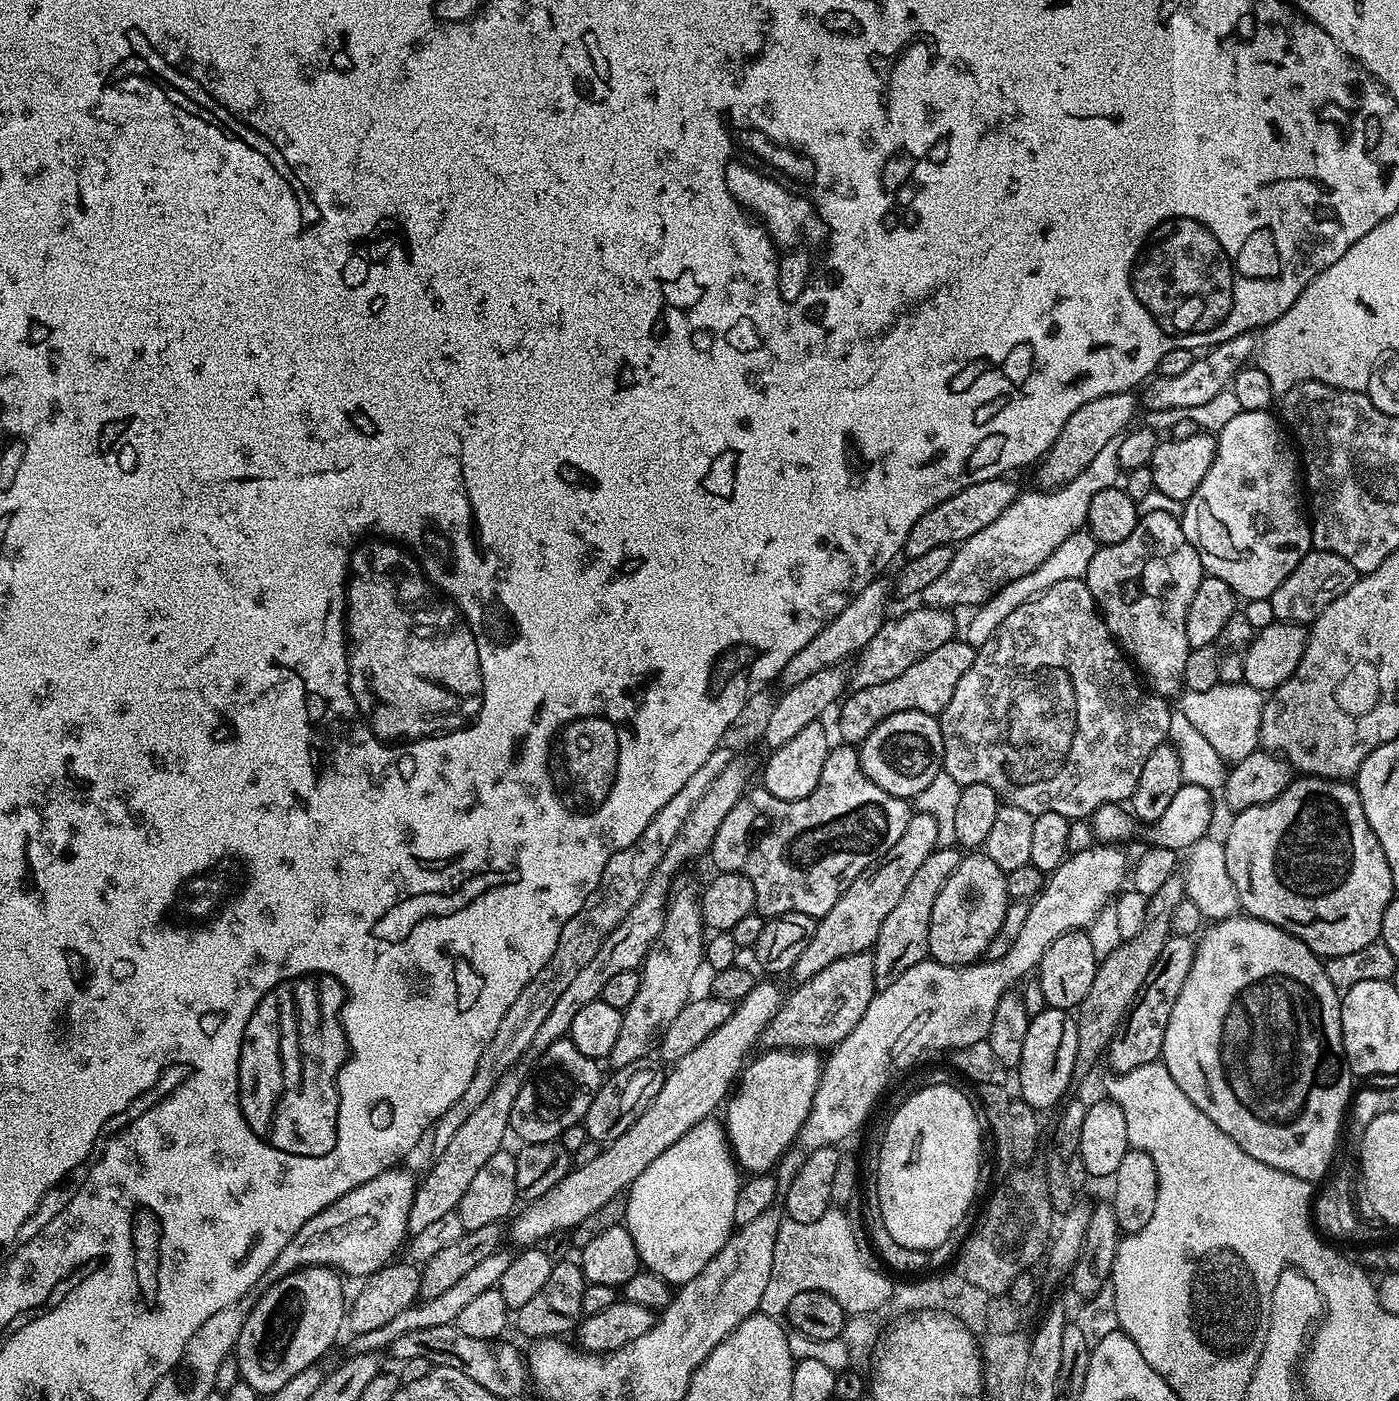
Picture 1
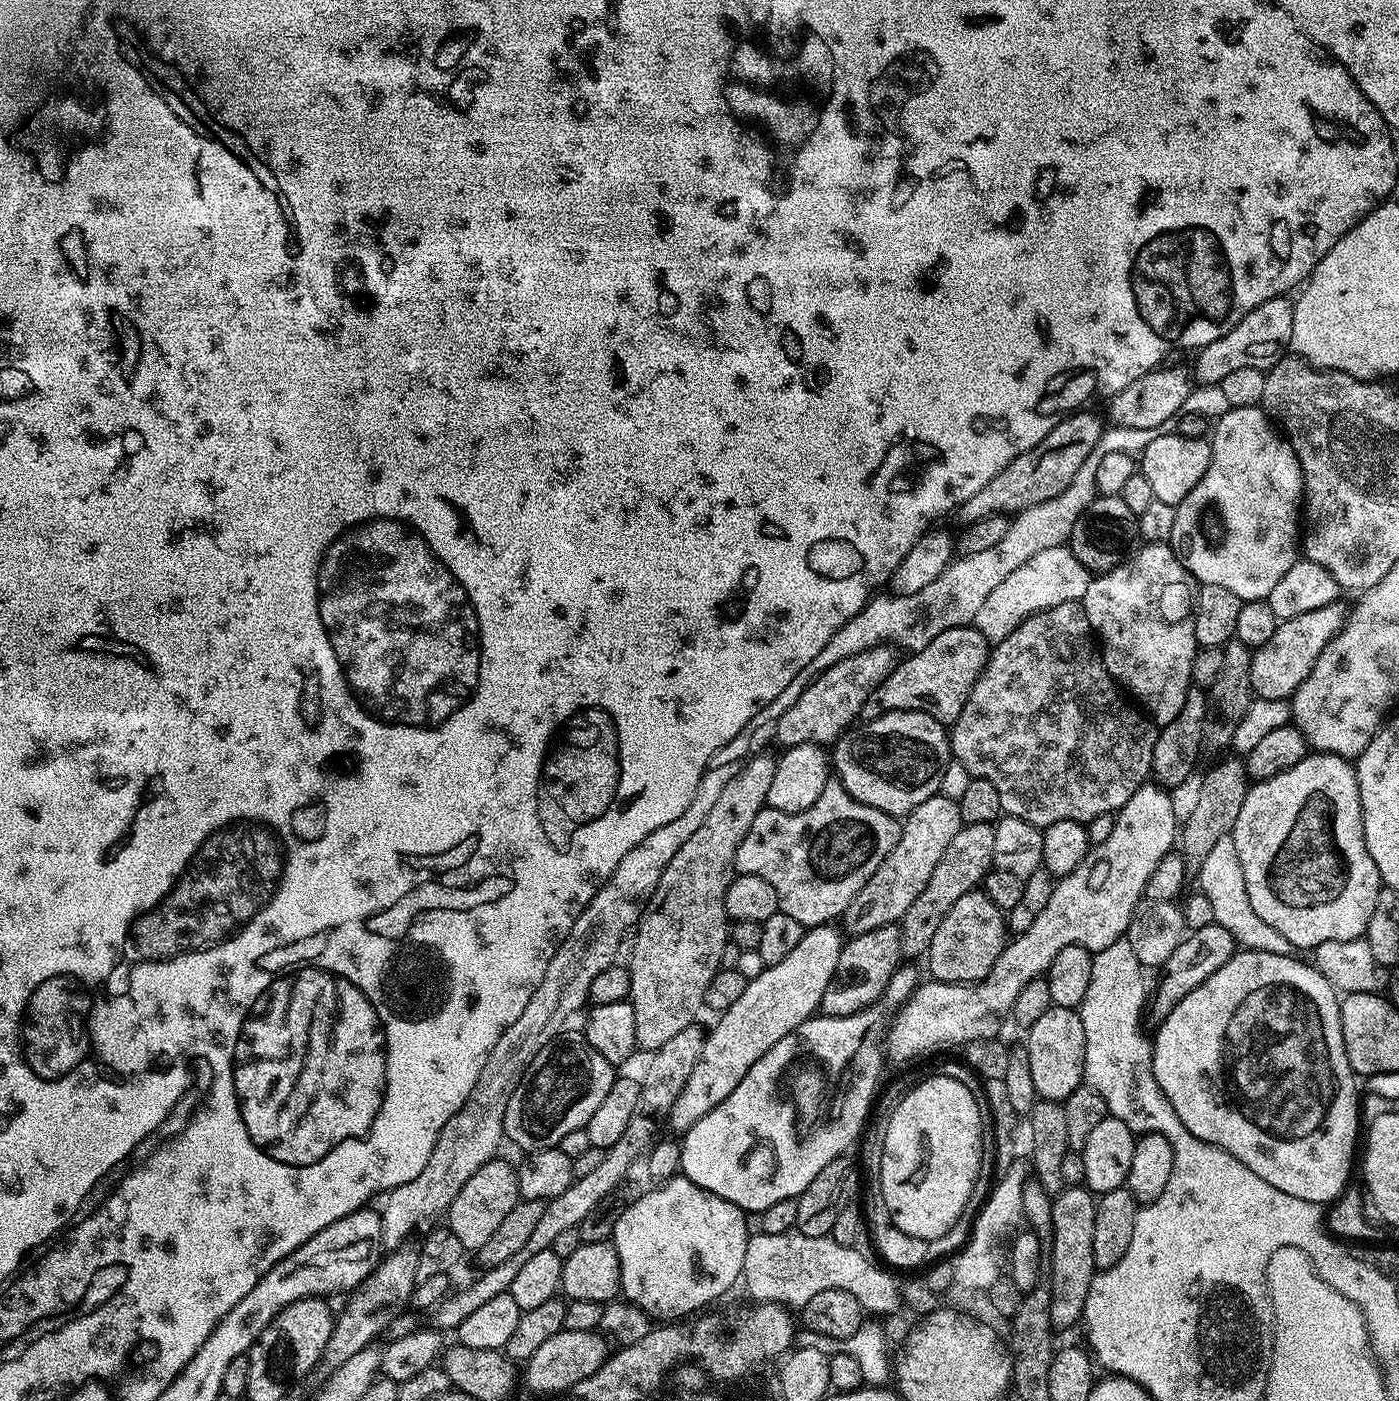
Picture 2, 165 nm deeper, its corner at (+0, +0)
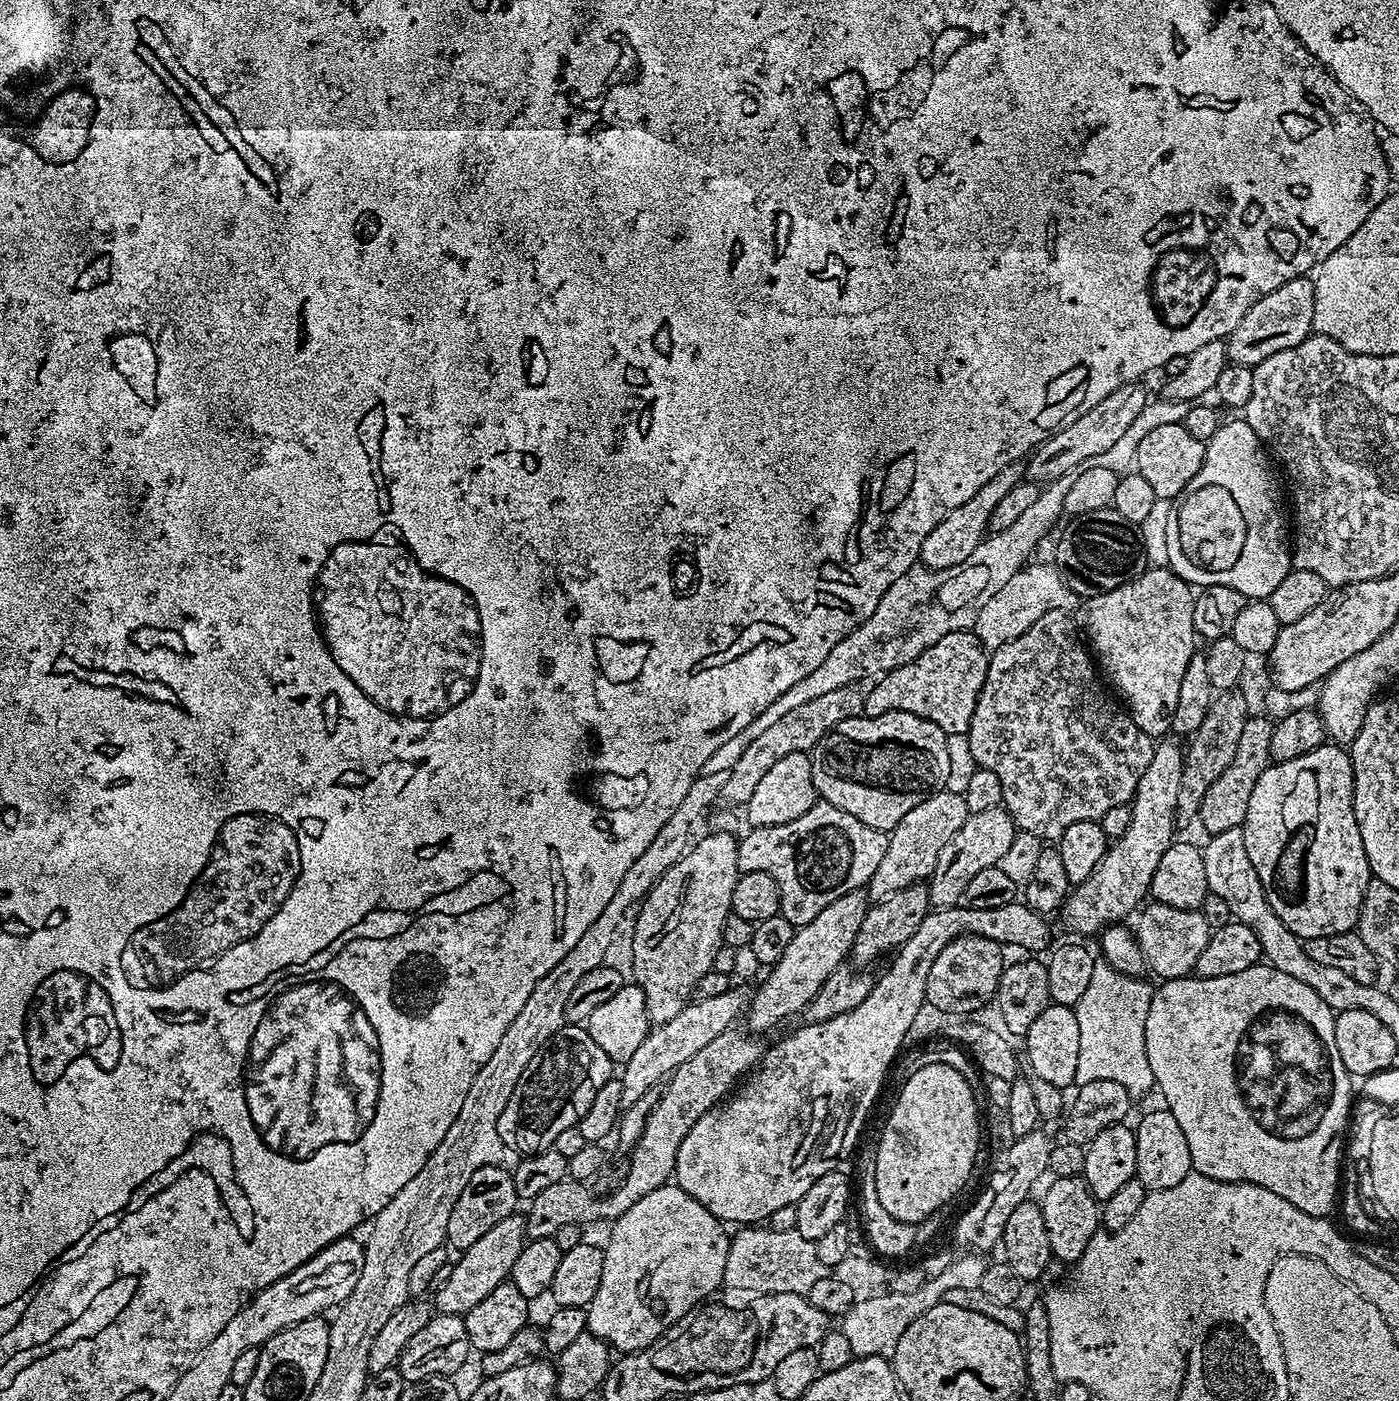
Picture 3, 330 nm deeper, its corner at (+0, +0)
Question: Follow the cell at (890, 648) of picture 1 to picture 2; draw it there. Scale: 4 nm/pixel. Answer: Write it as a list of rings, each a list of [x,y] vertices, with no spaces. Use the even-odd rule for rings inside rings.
[[[887,643],[875,644],[850,658],[842,658],[834,666],[819,673],[805,692],[797,695],[795,702],[775,720],[776,740],[780,746],[794,744],[835,745],[836,741],[853,727],[852,719],[859,717],[862,706],[873,688],[889,676],[898,663],[897,649]]]

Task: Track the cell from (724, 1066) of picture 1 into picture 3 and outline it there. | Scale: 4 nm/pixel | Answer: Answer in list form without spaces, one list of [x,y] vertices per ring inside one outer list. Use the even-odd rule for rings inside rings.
[[[863,891],[851,892],[826,906],[814,922],[806,922],[797,927],[786,954],[778,963],[771,965],[768,977],[752,993],[752,1001],[746,1009],[746,1021],[753,1033],[764,1034],[767,1028],[783,1022],[795,1012],[803,1013],[808,1004],[818,994],[818,990],[849,959],[862,918],[866,918],[870,901]]]

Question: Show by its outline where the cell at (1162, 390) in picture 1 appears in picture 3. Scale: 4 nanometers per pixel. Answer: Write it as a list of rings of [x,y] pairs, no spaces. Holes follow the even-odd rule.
[[[1300,277],[1283,283],[1259,299],[1243,315],[1241,322],[1226,338],[1225,348],[1231,363],[1256,367],[1271,354],[1280,353],[1311,335],[1314,316],[1314,286],[1311,277]]]

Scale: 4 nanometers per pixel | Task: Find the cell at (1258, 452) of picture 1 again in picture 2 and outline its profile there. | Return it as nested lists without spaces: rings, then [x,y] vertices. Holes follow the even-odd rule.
[[[1263,407],[1229,408],[1228,412],[1224,416],[1219,417],[1214,425],[1216,425],[1216,429],[1213,430],[1212,436],[1210,435],[1210,443],[1212,445],[1210,466],[1206,470],[1204,480],[1198,482],[1198,486],[1194,486],[1194,490],[1190,490],[1190,494],[1186,494],[1186,498],[1182,498],[1180,504],[1175,505],[1176,513],[1174,514],[1174,528],[1170,544],[1176,555],[1184,561],[1184,567],[1187,568],[1188,573],[1200,584],[1226,586],[1226,590],[1230,590],[1230,594],[1234,594],[1242,602],[1246,600],[1262,600],[1267,598],[1270,590],[1274,590],[1278,578],[1282,578],[1282,574],[1286,574],[1286,570],[1290,570],[1290,566],[1294,566],[1294,562],[1298,559],[1298,545],[1302,540],[1304,475],[1300,469],[1298,458],[1290,446],[1290,442],[1281,435],[1277,425],[1273,423]]]

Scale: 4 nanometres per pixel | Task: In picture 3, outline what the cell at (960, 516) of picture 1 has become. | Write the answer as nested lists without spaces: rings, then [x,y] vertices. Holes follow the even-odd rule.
[[[1140,382],[1118,386],[1118,390],[1114,390],[1114,394],[1106,394],[1106,398],[1102,398],[1102,402],[1098,402],[1098,406],[1086,410],[1086,414],[1082,414],[1082,418],[1078,418],[1074,422],[1064,425],[1060,431],[1052,433],[1027,457],[1027,479],[1037,482],[1057,480],[1070,470],[1083,468],[1086,458],[1100,457],[1105,450],[1110,450],[1110,446],[1115,446],[1121,440],[1123,432],[1150,403],[1150,395],[1148,396],[1144,386]]]

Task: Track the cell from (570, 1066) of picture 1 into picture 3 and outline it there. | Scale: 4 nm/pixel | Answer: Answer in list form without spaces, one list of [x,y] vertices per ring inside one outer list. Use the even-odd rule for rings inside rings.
[[[565,1023],[564,1027],[560,1028],[556,1033],[546,1041],[534,1054],[534,1058],[530,1058],[530,1066],[526,1066],[526,1070],[522,1070],[522,1078],[518,1078],[518,1086],[514,1086],[514,1094],[510,1094],[510,1102],[506,1102],[506,1110],[502,1110],[502,1114],[498,1118],[498,1134],[500,1140],[506,1148],[513,1148],[521,1154],[531,1154],[533,1152],[542,1152],[551,1149],[554,1138],[558,1138],[558,1134],[562,1134],[562,1130],[567,1128],[577,1127],[580,1119],[586,1114],[586,1110],[590,1110],[590,1102],[594,1102],[594,1094],[598,1094],[598,1090],[602,1090],[602,1086],[606,1081],[613,1079],[614,1065],[611,1058],[605,1054],[597,1044],[594,1043],[594,1038],[590,1038],[587,1027],[579,1024]]]

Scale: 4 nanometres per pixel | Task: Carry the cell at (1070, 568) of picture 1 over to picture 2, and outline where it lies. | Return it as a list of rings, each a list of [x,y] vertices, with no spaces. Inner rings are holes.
[[[1067,545],[1040,550],[994,588],[975,614],[972,626],[979,630],[989,644],[1000,643],[1033,613],[1066,601],[1083,601],[1091,577],[1088,568],[1078,562],[1078,558],[1074,557],[1072,549]]]

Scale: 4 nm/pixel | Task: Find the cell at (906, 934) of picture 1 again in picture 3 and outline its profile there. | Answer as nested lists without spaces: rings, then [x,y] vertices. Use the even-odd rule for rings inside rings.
[[[1003,806],[971,813],[962,830],[958,830],[958,834],[954,834],[954,838],[942,846],[942,854],[938,854],[938,866],[934,866],[927,881],[929,905],[932,908],[957,907],[963,901],[966,886],[973,880],[974,874],[997,867],[1010,842],[1014,842],[1017,831],[1016,823]]]

